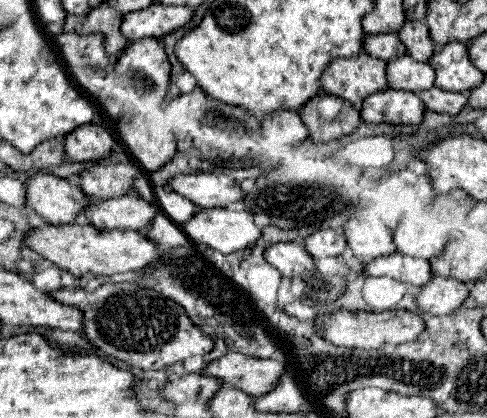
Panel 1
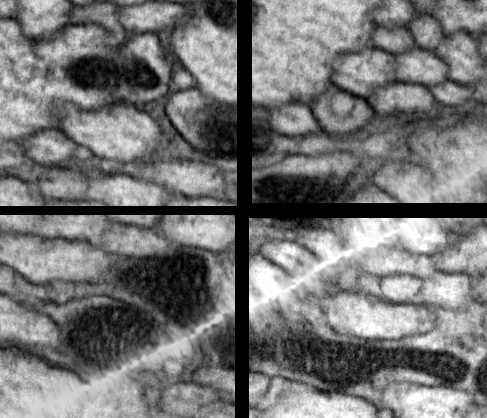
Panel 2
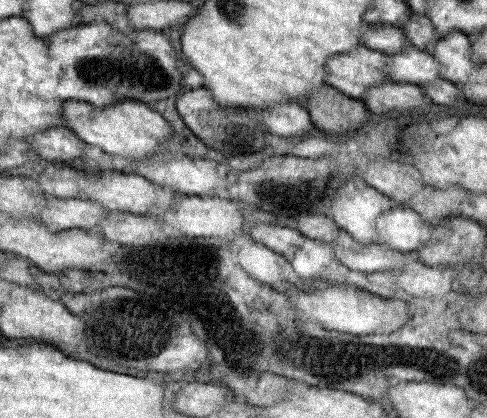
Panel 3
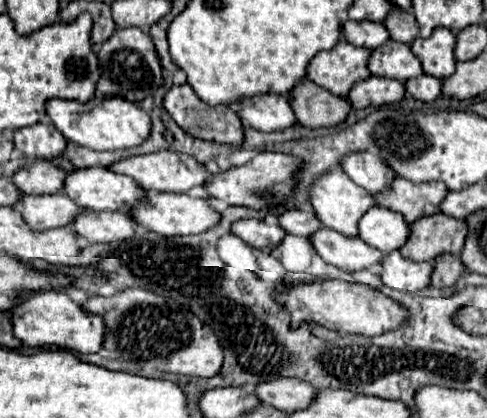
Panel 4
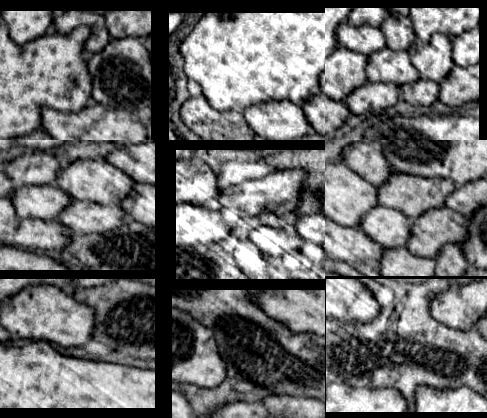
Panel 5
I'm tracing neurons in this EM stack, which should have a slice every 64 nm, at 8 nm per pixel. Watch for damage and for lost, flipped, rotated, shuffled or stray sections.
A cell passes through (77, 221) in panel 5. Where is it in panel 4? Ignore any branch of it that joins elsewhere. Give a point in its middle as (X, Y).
(95, 227)

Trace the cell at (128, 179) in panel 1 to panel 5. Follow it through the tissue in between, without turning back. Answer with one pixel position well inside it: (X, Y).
(36, 168)

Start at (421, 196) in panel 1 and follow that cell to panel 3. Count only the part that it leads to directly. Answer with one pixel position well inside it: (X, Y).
(400, 182)

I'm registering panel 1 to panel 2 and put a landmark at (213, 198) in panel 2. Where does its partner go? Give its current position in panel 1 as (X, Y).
(222, 208)

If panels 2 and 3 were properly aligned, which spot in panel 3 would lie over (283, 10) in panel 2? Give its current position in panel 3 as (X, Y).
(281, 12)

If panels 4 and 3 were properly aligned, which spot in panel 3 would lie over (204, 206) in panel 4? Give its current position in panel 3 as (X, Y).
(216, 207)

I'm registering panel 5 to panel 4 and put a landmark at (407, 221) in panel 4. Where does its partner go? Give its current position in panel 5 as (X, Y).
(419, 218)

